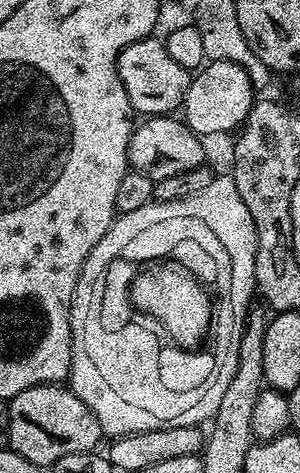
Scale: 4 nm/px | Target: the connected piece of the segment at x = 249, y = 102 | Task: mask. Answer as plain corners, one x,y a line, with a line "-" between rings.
209,61
188,84
182,106
182,120
201,138
209,139
215,133
239,130
254,104
254,90
250,75
238,63

